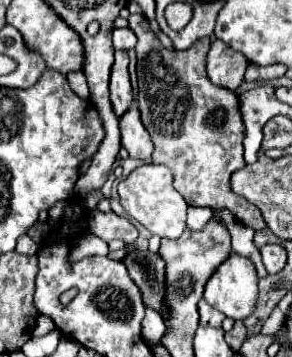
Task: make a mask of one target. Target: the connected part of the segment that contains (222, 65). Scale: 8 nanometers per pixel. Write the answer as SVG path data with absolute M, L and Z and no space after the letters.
M215 40L207 54L207 74L215 86L237 90L243 82L243 74L249 62L239 52L225 46L225 42Z

